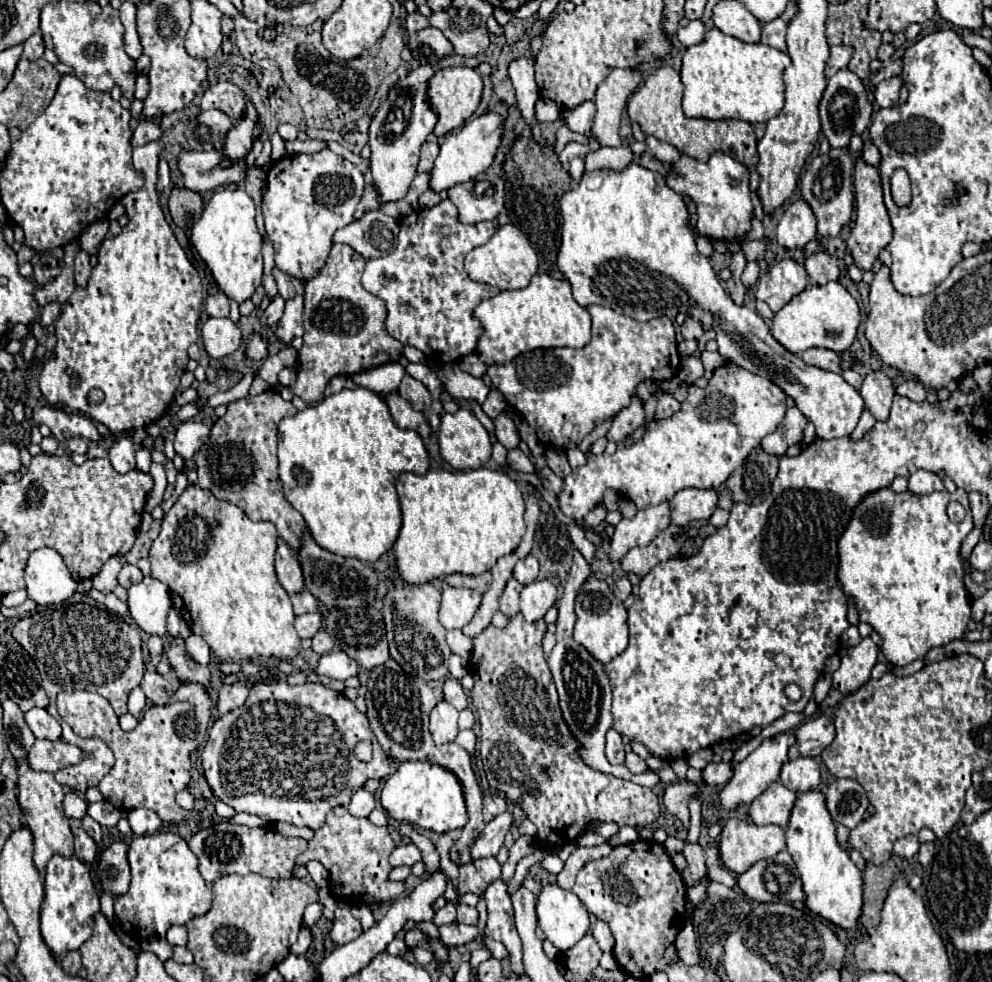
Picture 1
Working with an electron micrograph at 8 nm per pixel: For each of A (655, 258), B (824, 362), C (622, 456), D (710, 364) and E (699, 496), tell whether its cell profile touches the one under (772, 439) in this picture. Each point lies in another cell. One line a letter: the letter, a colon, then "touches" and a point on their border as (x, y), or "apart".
A: touches (802, 413)
B: apart
C: touches (775, 428)
D: apart
E: apart

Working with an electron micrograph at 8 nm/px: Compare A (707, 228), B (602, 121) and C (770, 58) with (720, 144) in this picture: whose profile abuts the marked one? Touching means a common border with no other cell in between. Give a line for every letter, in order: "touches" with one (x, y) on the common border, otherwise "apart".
A: touches (714, 153)
B: touches (632, 93)
C: touches (704, 117)

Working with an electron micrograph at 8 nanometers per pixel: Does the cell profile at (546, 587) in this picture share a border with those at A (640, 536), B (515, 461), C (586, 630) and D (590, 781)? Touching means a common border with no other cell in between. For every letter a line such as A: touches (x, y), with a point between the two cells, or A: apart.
A: apart
B: apart
C: apart
D: touches (529, 622)

